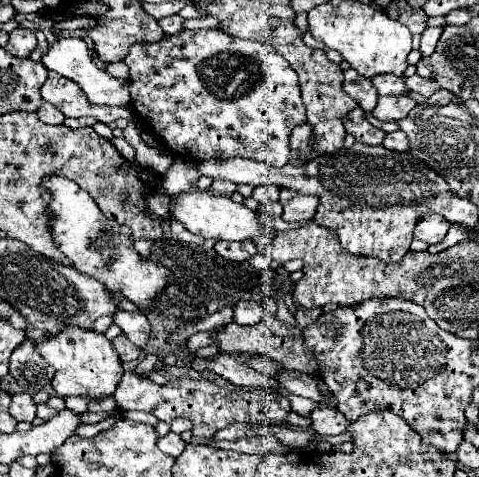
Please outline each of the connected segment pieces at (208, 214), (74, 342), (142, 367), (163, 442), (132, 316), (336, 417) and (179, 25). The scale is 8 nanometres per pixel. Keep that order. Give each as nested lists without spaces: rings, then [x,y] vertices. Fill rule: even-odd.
[[[190,191],[190,193],[180,193],[176,197],[172,197],[172,205],[170,205],[170,213],[176,215],[176,219],[194,235],[200,235],[204,239],[216,239],[216,241],[254,241],[254,237],[276,237],[276,231],[266,229],[260,219],[258,213],[248,209],[242,203],[234,203],[230,197],[222,197],[222,195],[214,195],[210,191]]]
[[[66,327],[54,337],[38,339],[32,343],[34,349],[44,357],[44,361],[48,361],[56,369],[52,387],[60,397],[70,397],[70,395],[88,395],[92,399],[108,397],[114,393],[124,373],[112,343],[104,337],[104,333],[96,333],[94,329]]]
[[[154,354],[147,355],[142,362],[140,362],[136,369],[135,373],[139,377],[149,378],[150,373],[154,370],[154,365],[157,362],[158,357]]]
[[[170,431],[168,435],[164,435],[164,437],[158,439],[158,447],[160,447],[160,451],[164,451],[164,453],[168,453],[168,455],[178,457],[178,455],[184,451],[186,443],[180,439],[180,435],[176,435],[176,433]]]
[[[118,311],[114,315],[114,323],[128,335],[128,339],[134,345],[144,347],[150,341],[150,323],[146,321],[146,317],[140,311],[134,311],[134,313]]]
[[[318,405],[312,413],[310,413],[310,419],[312,419],[312,429],[326,437],[326,435],[338,435],[338,433],[344,433],[346,427],[348,427],[348,421],[344,419],[344,415],[338,411],[338,409],[332,409],[328,405]]]
[[[176,13],[176,15],[172,15],[172,17],[160,19],[160,27],[164,29],[166,35],[174,35],[174,33],[178,33],[178,31],[184,29],[184,21],[186,21],[186,19]]]

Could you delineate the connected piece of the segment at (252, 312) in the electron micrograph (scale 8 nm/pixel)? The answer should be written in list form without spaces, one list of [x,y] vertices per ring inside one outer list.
[[[238,303],[236,305],[236,323],[238,325],[254,325],[264,319],[266,309],[262,303]]]

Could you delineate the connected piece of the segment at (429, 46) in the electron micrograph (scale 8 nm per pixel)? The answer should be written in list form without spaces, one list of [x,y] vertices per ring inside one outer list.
[[[426,27],[426,29],[424,29],[424,33],[422,33],[422,41],[420,41],[422,57],[428,57],[428,55],[434,53],[440,35],[442,35],[442,27]]]

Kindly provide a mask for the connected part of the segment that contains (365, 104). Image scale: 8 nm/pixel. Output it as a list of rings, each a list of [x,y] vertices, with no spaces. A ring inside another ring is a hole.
[[[354,69],[344,71],[342,91],[346,91],[350,97],[354,97],[358,101],[358,105],[368,113],[376,107],[376,97],[378,97],[376,89],[372,87],[370,81],[366,81],[366,77],[362,77],[360,73],[354,73]]]

